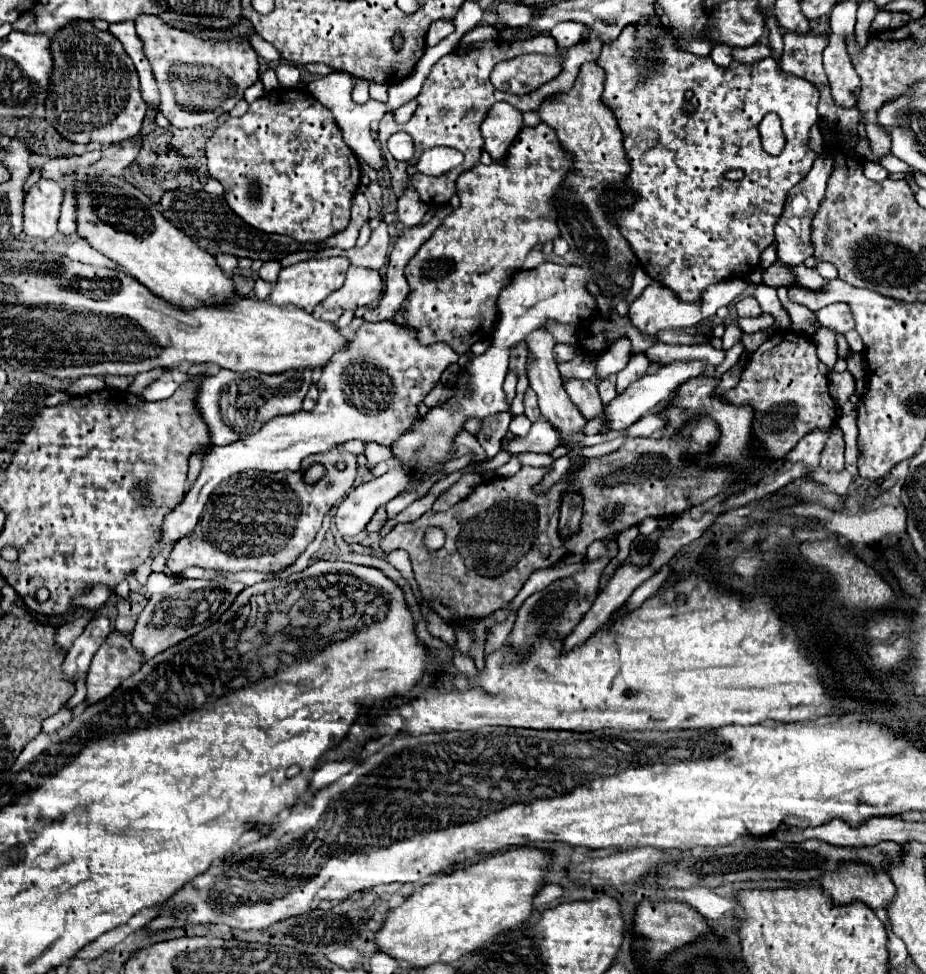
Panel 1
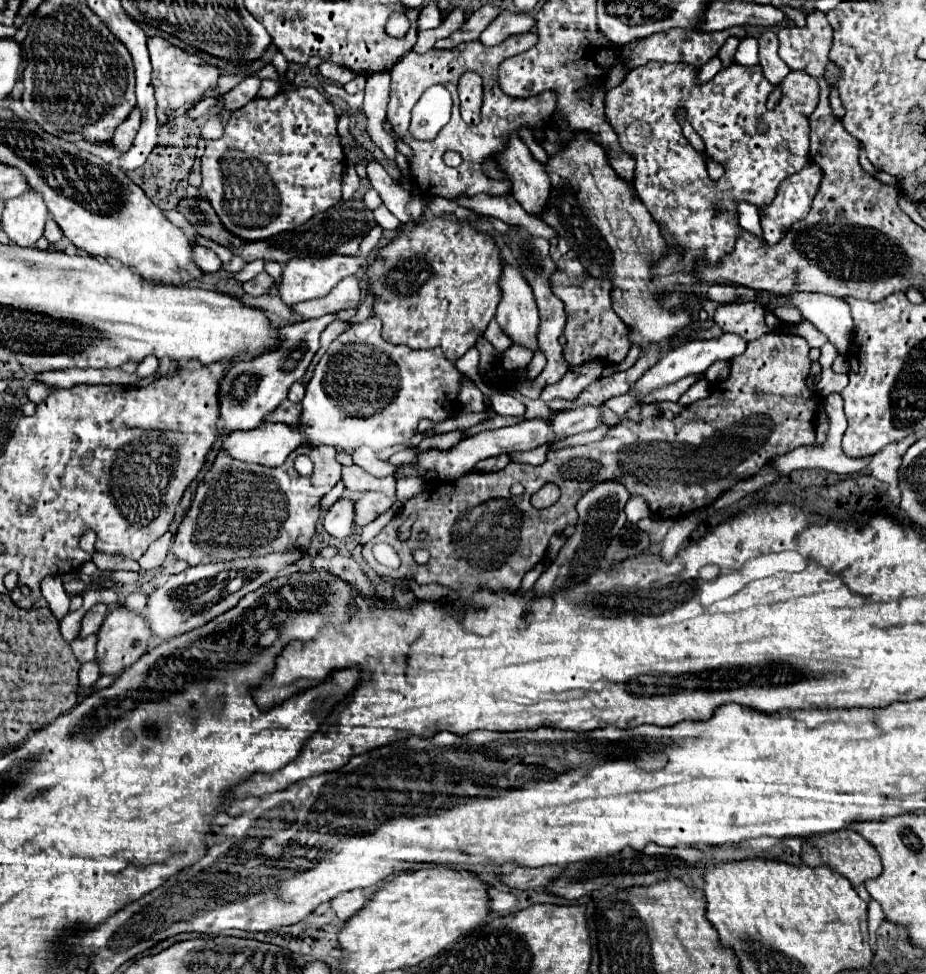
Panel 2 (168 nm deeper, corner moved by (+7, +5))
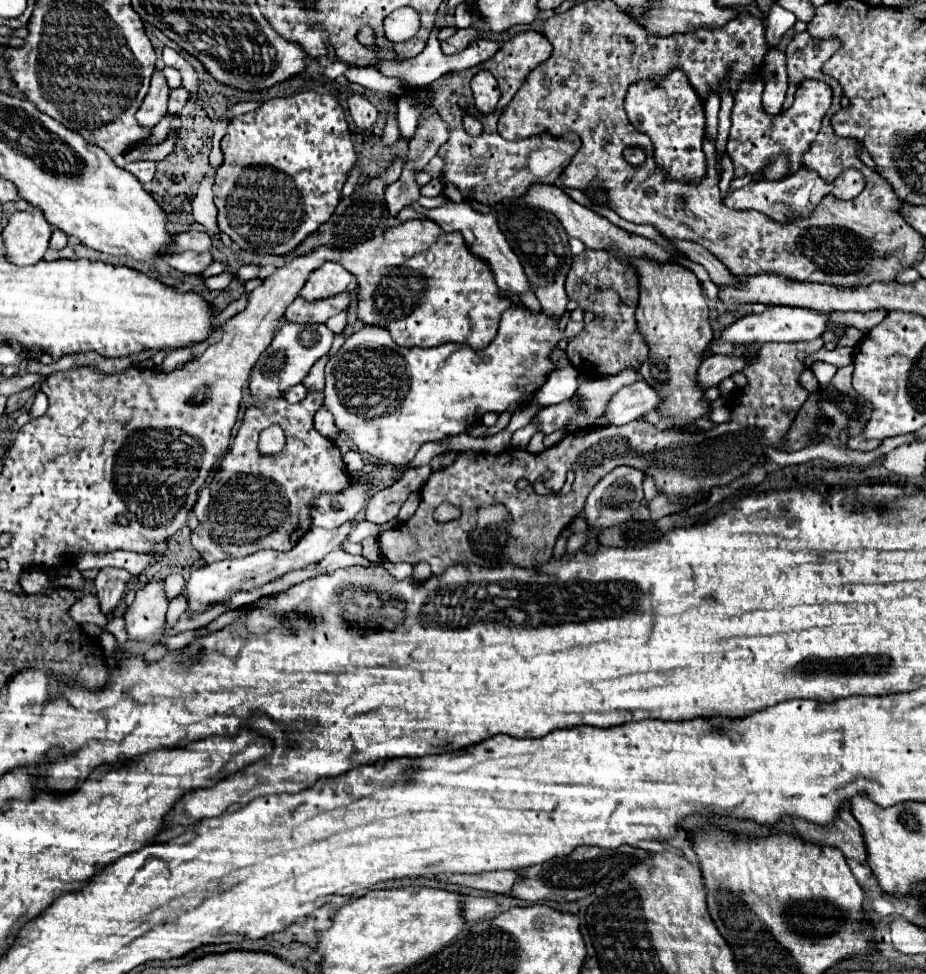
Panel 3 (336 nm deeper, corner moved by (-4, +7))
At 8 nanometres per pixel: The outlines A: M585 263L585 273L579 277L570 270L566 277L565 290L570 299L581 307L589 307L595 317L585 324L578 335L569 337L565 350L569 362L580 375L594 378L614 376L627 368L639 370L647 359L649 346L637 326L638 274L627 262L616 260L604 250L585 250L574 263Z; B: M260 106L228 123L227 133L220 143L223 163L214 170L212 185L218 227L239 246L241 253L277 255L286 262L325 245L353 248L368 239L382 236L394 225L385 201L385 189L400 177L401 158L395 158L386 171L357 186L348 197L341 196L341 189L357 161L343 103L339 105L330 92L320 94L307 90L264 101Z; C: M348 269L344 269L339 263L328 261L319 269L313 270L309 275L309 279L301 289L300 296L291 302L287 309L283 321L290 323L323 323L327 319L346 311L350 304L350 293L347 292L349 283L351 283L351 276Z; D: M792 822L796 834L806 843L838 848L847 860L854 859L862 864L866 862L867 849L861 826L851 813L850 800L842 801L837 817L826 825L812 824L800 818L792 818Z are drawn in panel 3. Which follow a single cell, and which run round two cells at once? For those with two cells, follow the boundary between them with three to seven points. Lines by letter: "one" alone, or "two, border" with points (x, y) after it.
A: one
B: two, border (342, 198), (338, 201), (331, 216), (325, 222), (311, 232), (291, 252), (281, 256)
C: two, border (346, 292), (315, 300), (306, 300), (300, 296)
D: one

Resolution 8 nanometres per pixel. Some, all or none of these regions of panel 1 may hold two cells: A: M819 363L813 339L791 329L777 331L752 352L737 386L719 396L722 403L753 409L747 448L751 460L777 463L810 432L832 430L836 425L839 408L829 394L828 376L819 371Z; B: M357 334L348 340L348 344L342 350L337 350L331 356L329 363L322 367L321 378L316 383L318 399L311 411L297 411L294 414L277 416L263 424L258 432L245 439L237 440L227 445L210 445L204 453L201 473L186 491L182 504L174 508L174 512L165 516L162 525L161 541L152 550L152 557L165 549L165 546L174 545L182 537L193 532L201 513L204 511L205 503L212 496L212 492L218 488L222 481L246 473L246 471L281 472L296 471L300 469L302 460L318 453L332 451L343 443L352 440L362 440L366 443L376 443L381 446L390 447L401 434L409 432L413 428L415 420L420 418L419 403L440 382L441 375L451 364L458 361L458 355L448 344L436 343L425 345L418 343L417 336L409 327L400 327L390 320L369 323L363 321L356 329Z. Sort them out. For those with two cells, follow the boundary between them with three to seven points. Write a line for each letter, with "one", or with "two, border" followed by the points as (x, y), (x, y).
A: one
B: one

